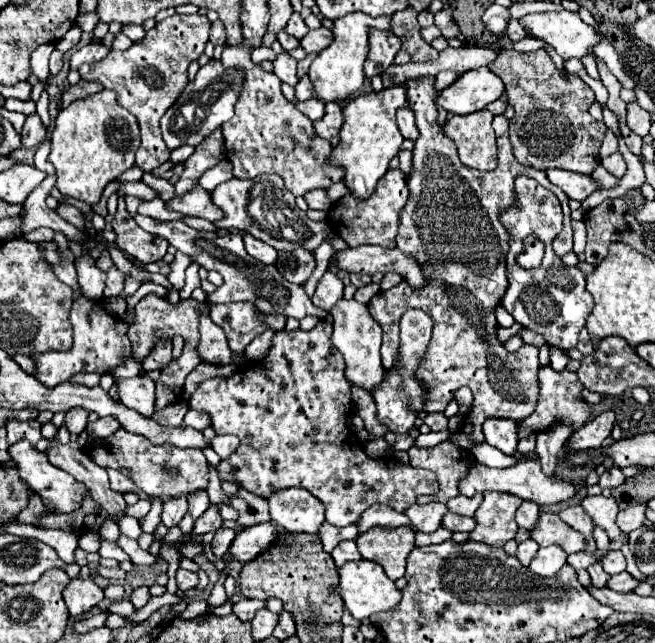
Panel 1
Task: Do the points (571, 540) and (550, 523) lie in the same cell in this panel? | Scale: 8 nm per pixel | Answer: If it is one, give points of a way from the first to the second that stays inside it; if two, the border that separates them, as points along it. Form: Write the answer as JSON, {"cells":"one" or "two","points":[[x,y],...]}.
{"cells":"one","points":[[559,533]]}

